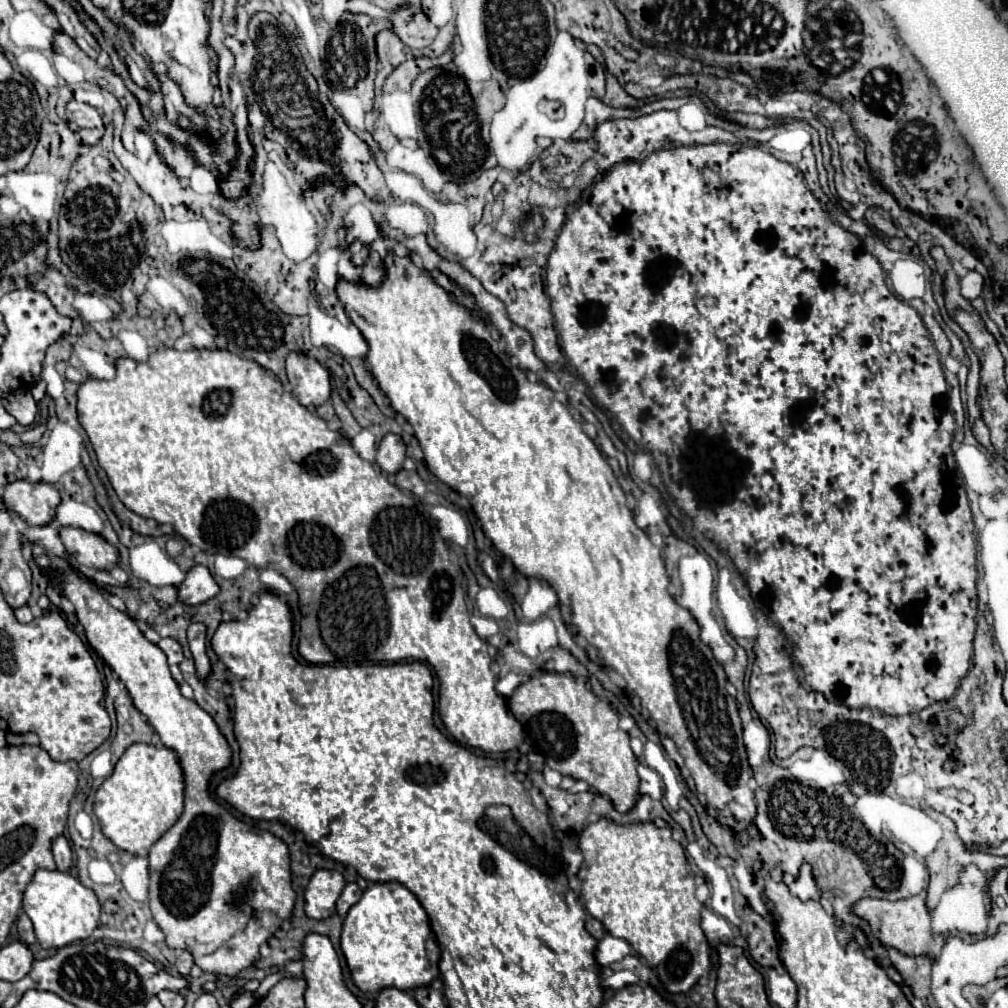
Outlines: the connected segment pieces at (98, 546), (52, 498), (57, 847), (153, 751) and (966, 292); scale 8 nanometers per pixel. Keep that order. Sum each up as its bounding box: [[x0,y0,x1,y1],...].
[[60,528,118,570],[4,480,60,526],[52,836,72,872],[94,744,184,856],[962,270,984,300]]

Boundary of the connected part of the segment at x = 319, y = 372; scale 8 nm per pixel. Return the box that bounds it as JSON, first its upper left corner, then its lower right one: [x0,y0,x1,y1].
[286,352,330,408]

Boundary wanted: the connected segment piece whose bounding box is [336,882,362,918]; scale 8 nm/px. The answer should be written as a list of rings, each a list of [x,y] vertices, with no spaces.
[[[350,882],[350,884],[344,888],[342,896],[338,898],[338,904],[336,904],[338,914],[344,918],[344,916],[346,916],[346,912],[350,910],[350,906],[354,906],[354,904],[360,900],[360,896],[362,896],[360,886],[358,886],[356,882]]]

